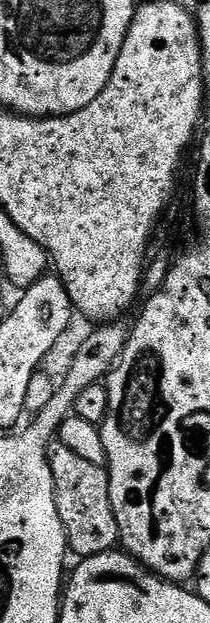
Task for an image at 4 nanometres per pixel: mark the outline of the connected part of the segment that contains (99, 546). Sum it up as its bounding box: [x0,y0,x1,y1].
[49,442,121,558]

